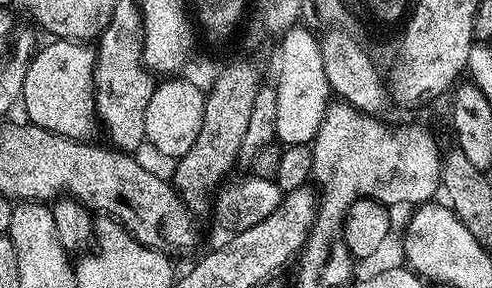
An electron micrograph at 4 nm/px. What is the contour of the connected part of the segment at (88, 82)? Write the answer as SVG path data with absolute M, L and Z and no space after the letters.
M55 39L50 43L54 44L46 44L39 52L35 51L26 65L20 97L21 107L26 107L25 119L70 140L85 141L94 128L94 120L96 122L95 49L89 43L77 40Z

